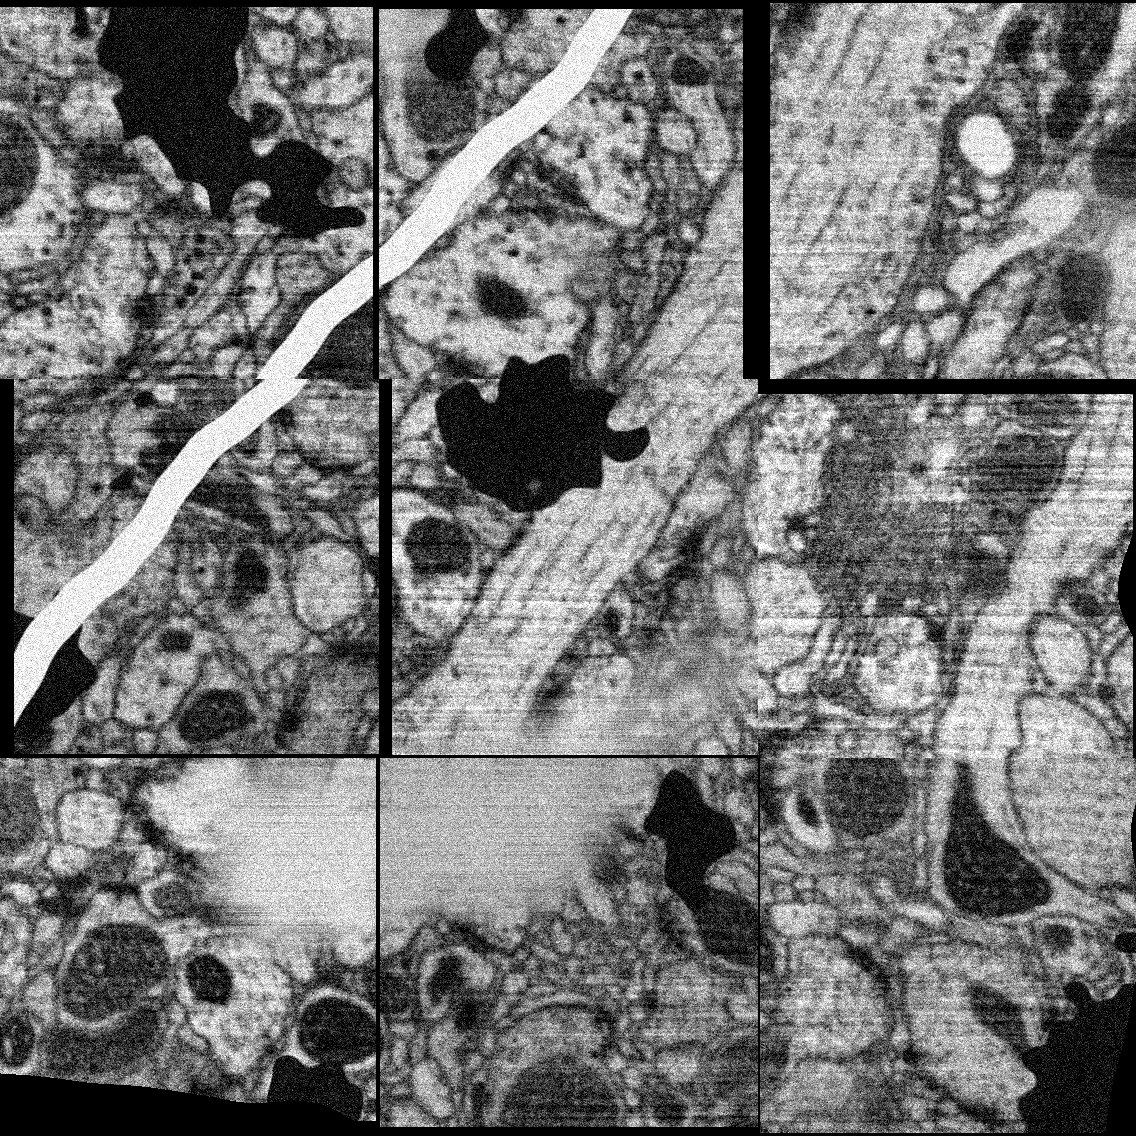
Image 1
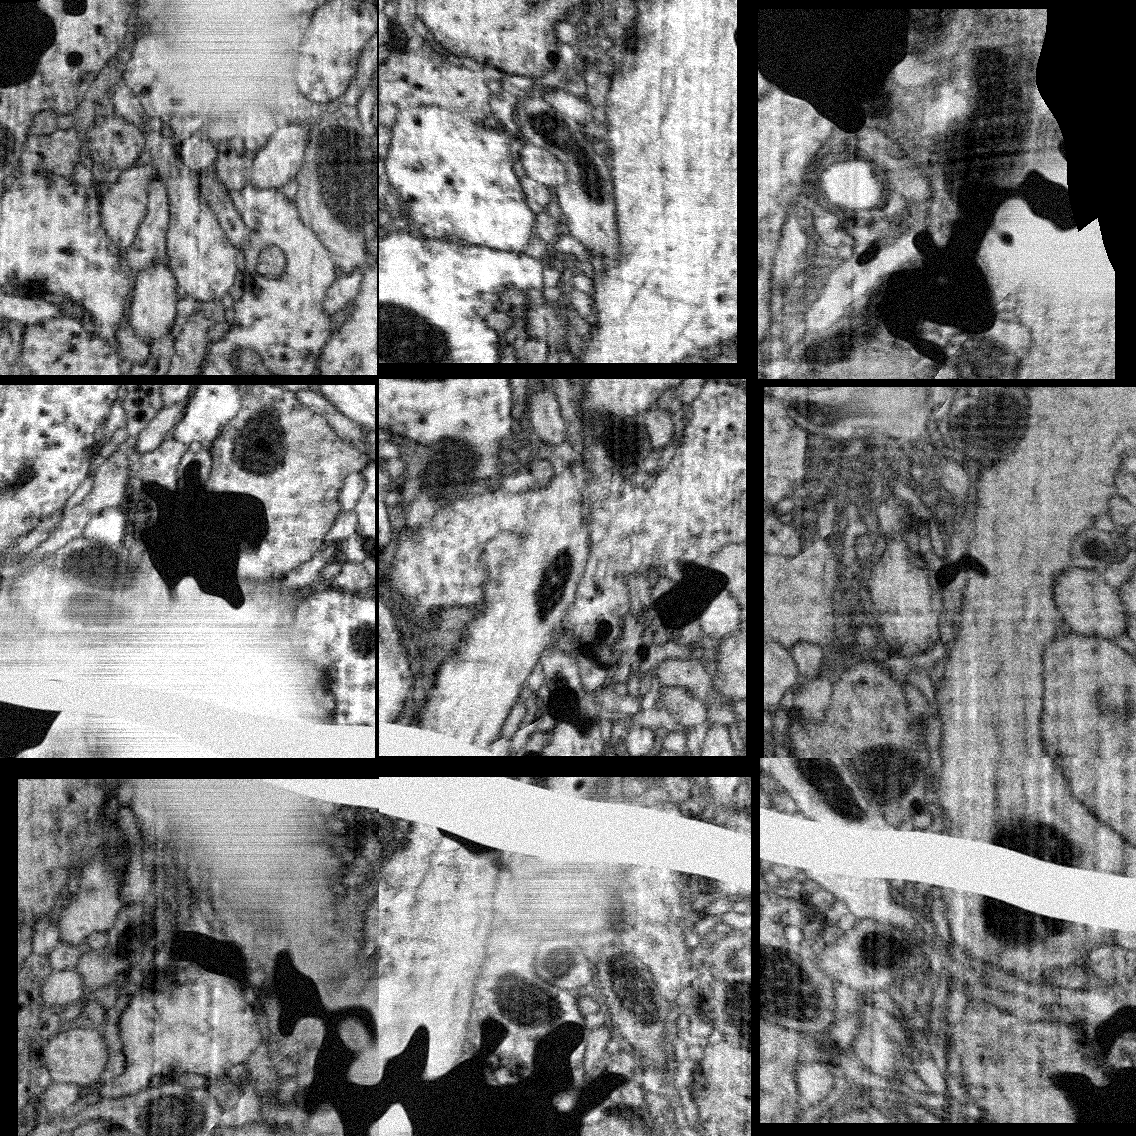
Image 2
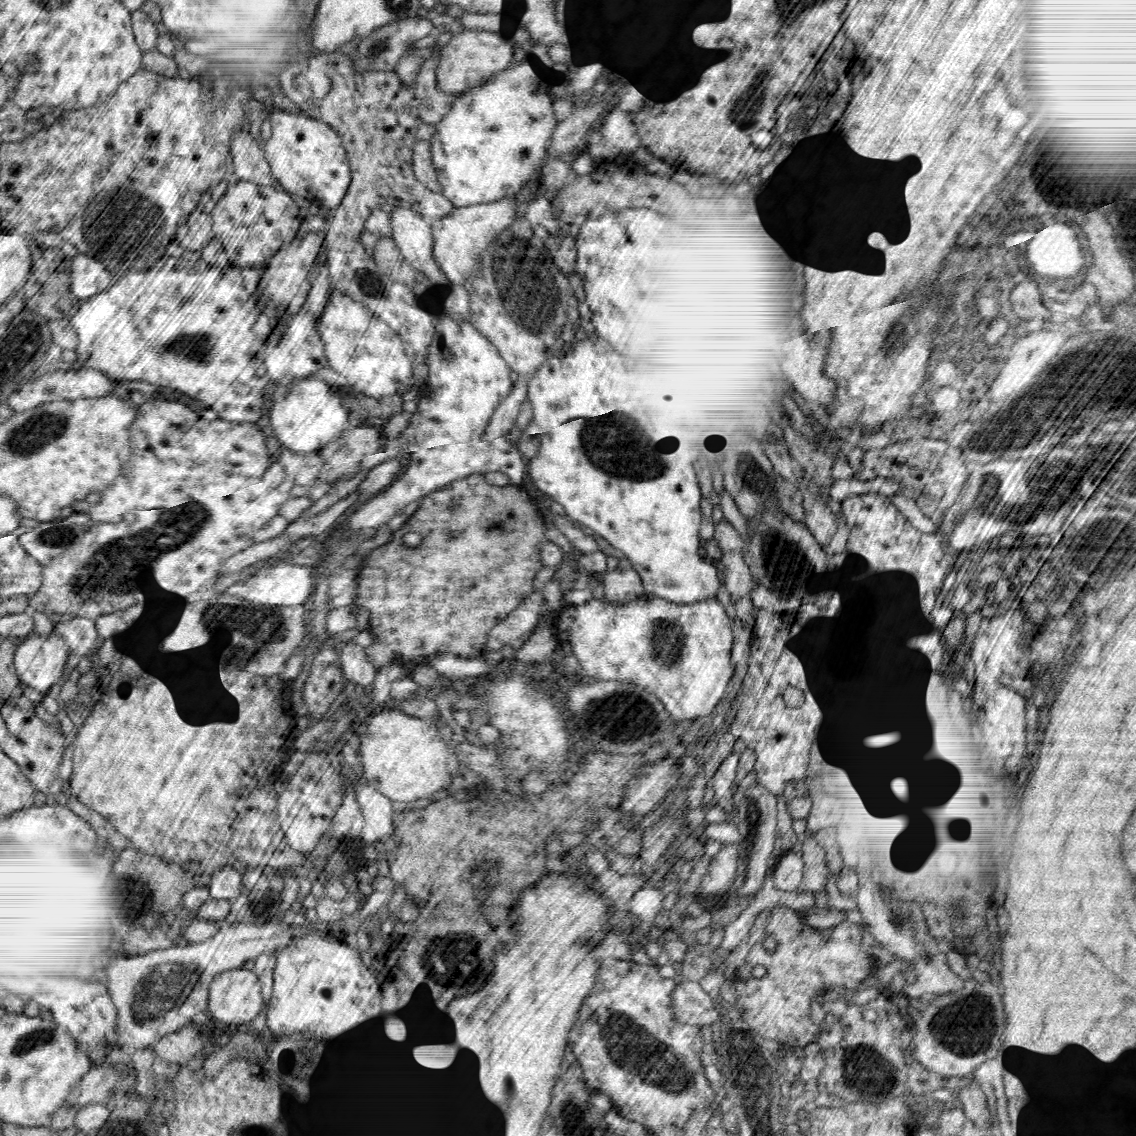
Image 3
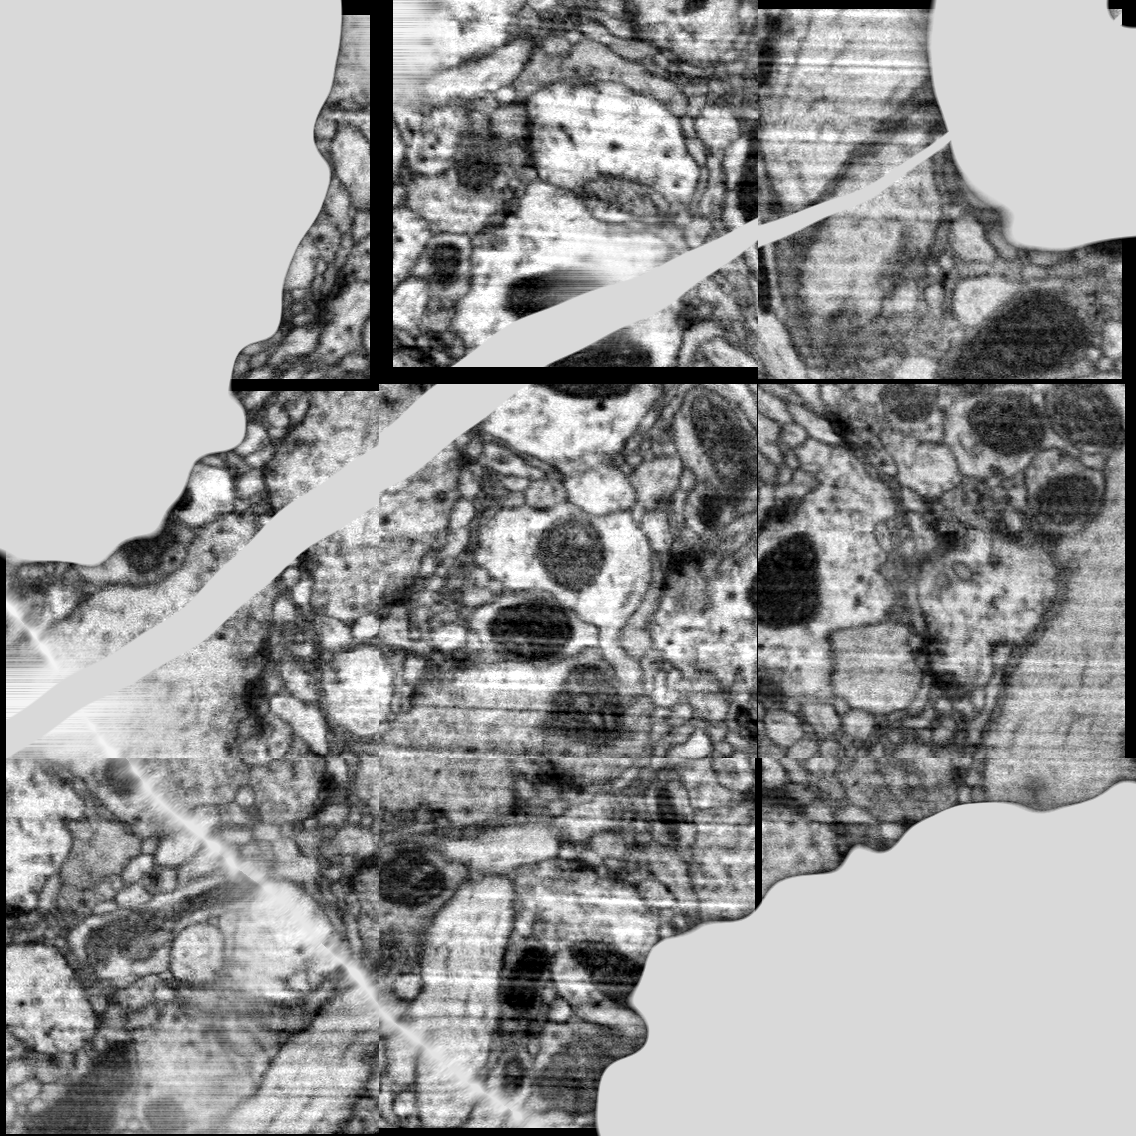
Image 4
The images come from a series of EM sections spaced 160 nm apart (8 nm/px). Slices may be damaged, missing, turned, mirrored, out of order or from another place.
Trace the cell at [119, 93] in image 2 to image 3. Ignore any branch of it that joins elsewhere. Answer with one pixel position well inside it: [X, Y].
[249, 158]

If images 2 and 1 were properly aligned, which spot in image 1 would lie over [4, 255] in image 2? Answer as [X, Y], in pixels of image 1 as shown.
[69, 127]

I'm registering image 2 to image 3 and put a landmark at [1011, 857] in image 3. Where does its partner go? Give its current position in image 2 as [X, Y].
[938, 723]

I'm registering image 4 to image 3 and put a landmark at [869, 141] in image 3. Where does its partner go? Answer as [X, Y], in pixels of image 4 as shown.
[800, 45]

